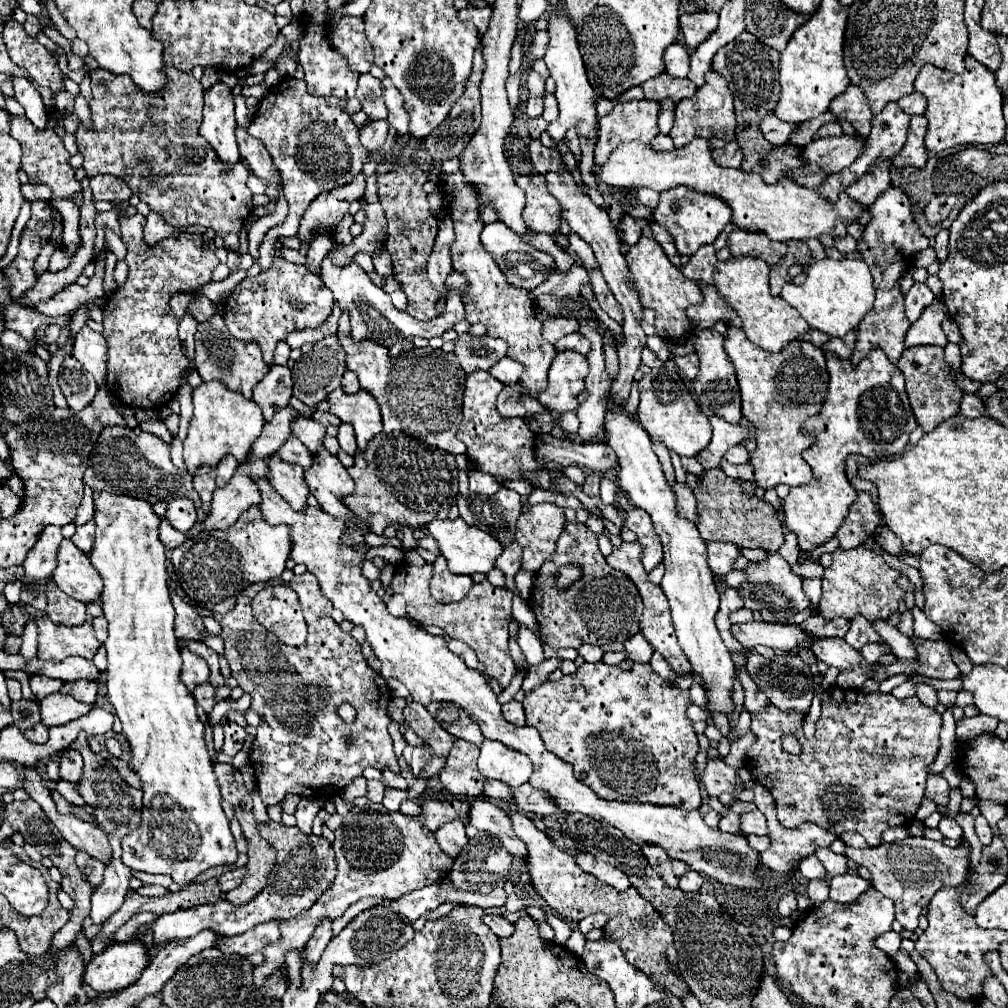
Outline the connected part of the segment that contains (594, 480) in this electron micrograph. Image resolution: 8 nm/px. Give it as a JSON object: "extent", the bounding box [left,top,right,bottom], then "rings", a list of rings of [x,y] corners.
{"extent":[582,472,600,496],"rings":[[[588,472],[588,474],[586,474],[586,482],[584,482],[582,488],[584,488],[586,494],[598,496],[598,492],[600,492],[600,476],[594,474],[594,472]]]}

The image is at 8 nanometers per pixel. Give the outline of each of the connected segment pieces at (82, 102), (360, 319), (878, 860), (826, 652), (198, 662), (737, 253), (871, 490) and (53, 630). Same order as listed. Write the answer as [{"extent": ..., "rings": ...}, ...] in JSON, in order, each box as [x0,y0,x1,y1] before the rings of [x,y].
[{"extent":[74,94,92,126],"rings":[[[82,94],[76,96],[76,106],[74,106],[74,114],[80,118],[80,122],[84,126],[92,126],[92,120],[90,120],[90,108],[88,108],[88,102]]]},{"extent":[322,258,464,348],"rings":[[[326,258],[322,262],[322,280],[332,290],[334,302],[342,310],[348,310],[350,312],[352,338],[356,342],[374,340],[374,342],[390,348],[390,346],[394,346],[394,336],[420,336],[420,338],[442,336],[446,330],[454,328],[456,322],[464,320],[464,304],[462,304],[462,298],[460,298],[458,292],[448,292],[446,308],[444,308],[444,312],[438,318],[434,318],[430,322],[418,322],[418,320],[414,320],[410,314],[396,310],[394,304],[392,304],[392,300],[390,300],[390,296],[382,288],[378,288],[356,262],[352,262],[350,266],[338,268],[338,266],[334,266]]]},{"extent":[844,836,970,930],"rings":[[[910,836],[900,842],[880,844],[876,848],[848,848],[844,856],[872,872],[872,886],[894,902],[896,920],[906,930],[918,928],[918,916],[924,906],[930,904],[932,896],[944,886],[962,886],[968,872],[970,848],[966,840],[960,840],[958,848],[944,848],[944,858],[918,858],[918,838]]]},{"extent":[812,638,866,670],"rings":[[[820,638],[812,644],[812,652],[818,660],[834,666],[838,670],[852,670],[856,666],[866,666],[866,660],[852,650],[842,638]]]},{"extent":[180,648,208,692],"rings":[[[182,648],[182,658],[184,658],[184,664],[182,664],[180,680],[192,692],[198,684],[208,680],[208,664],[188,648]]]},{"extent":[728,230,786,266],"rings":[[[734,230],[730,234],[728,248],[734,258],[752,256],[752,258],[766,260],[768,266],[778,264],[786,254],[784,242],[772,242],[772,240],[768,240],[768,236],[754,234],[754,232],[742,232],[742,230]]]},{"extent":[850,478,878,500],"rings":[[[854,478],[850,484],[852,484],[852,488],[854,488],[856,492],[868,492],[868,494],[872,494],[874,500],[878,500],[878,492],[876,492],[876,486],[874,486],[872,482],[866,482],[866,480],[862,480],[862,478]]]},{"extent":[36,616,100,660],"rings":[[[48,616],[36,618],[38,626],[38,658],[40,660],[64,660],[68,656],[82,656],[92,660],[100,642],[94,638],[90,622],[80,626],[64,626],[52,622]]]}]

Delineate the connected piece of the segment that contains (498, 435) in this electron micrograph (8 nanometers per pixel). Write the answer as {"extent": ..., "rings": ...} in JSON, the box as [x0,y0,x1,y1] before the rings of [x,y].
{"extent":[456,372,542,480],"rings":[[[472,372],[466,376],[466,390],[462,402],[462,424],[456,438],[468,448],[466,456],[476,462],[478,470],[488,474],[500,474],[508,480],[520,480],[522,472],[536,472],[542,468],[534,460],[534,434],[528,430],[522,418],[502,418],[496,412],[496,396],[504,388],[488,372]]]}

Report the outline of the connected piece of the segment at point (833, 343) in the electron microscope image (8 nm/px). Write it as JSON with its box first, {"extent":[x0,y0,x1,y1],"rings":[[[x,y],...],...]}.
{"extent":[822,330,856,360],"rings":[[[852,330],[848,336],[836,340],[836,338],[830,338],[828,342],[822,344],[822,350],[826,352],[832,352],[834,356],[838,356],[840,360],[848,360],[850,354],[852,354],[852,348],[854,348],[854,342],[856,342],[856,330]]]}

